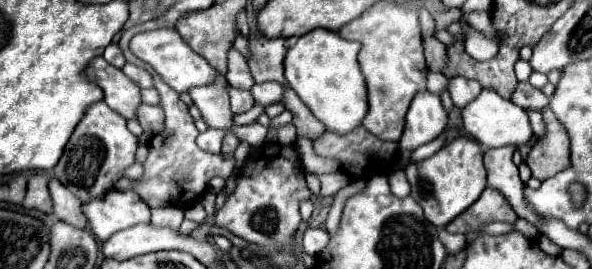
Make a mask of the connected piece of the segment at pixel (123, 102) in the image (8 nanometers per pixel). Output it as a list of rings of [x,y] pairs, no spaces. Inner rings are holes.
[[[95,58],[87,68],[87,76],[103,88],[103,100],[107,102],[107,106],[111,106],[127,120],[137,118],[137,108],[141,104],[141,88],[133,84],[133,80],[129,80],[123,70],[113,68],[109,62],[105,62],[105,58]]]

